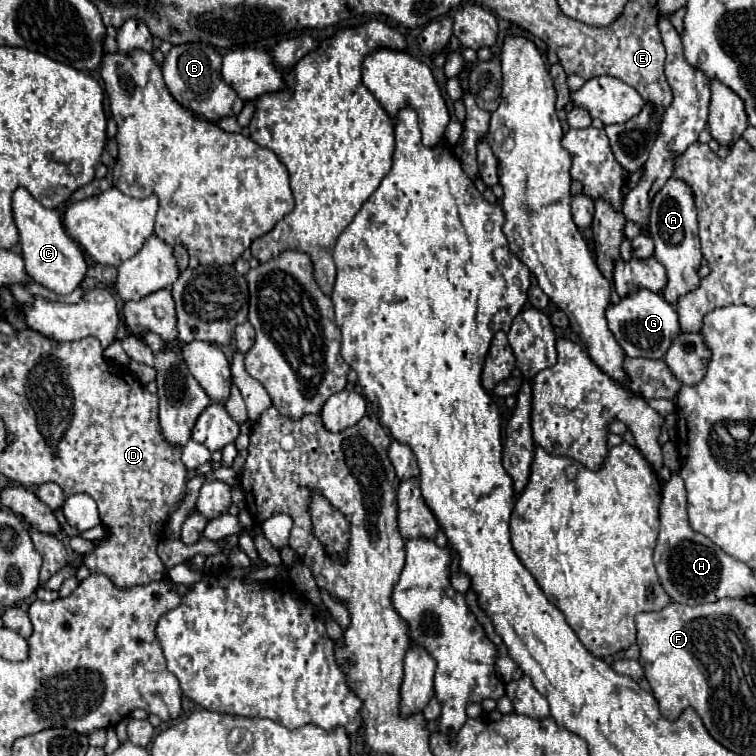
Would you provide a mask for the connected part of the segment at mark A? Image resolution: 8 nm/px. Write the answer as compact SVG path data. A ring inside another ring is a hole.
M669 178L667 184L655 194L653 198L653 212L649 220L649 232L655 242L655 258L667 270L667 286L665 286L665 300L675 304L677 298L685 292L691 292L699 286L697 268L701 262L699 238L697 238L697 208L695 198L683 180Z

